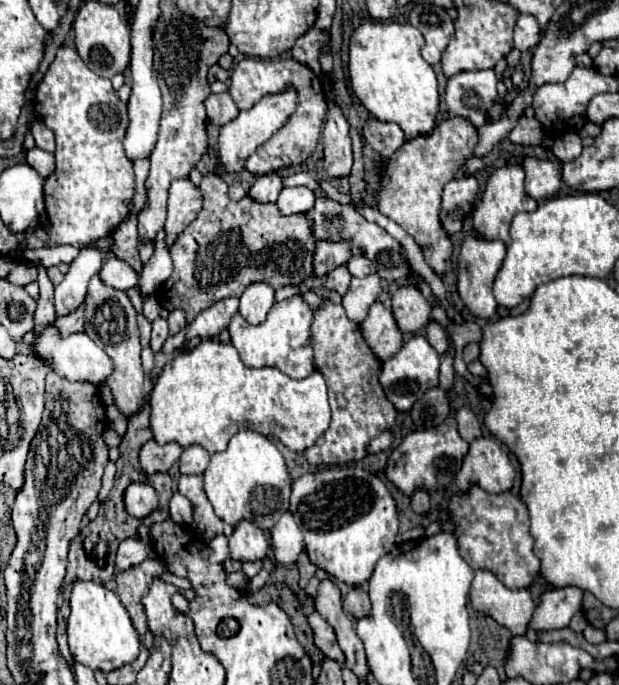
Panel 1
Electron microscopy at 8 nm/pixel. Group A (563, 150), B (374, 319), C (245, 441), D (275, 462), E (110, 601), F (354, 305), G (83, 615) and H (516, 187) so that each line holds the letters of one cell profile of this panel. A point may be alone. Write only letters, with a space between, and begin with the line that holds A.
A
B
C D
E G
F
H

